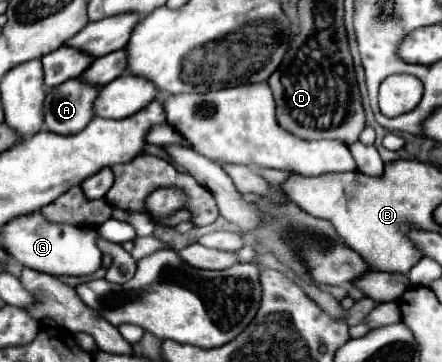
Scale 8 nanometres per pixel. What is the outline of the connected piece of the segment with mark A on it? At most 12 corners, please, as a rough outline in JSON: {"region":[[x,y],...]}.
{"region":[[100,86],[48,88],[44,128],[76,134],[94,118]]}

